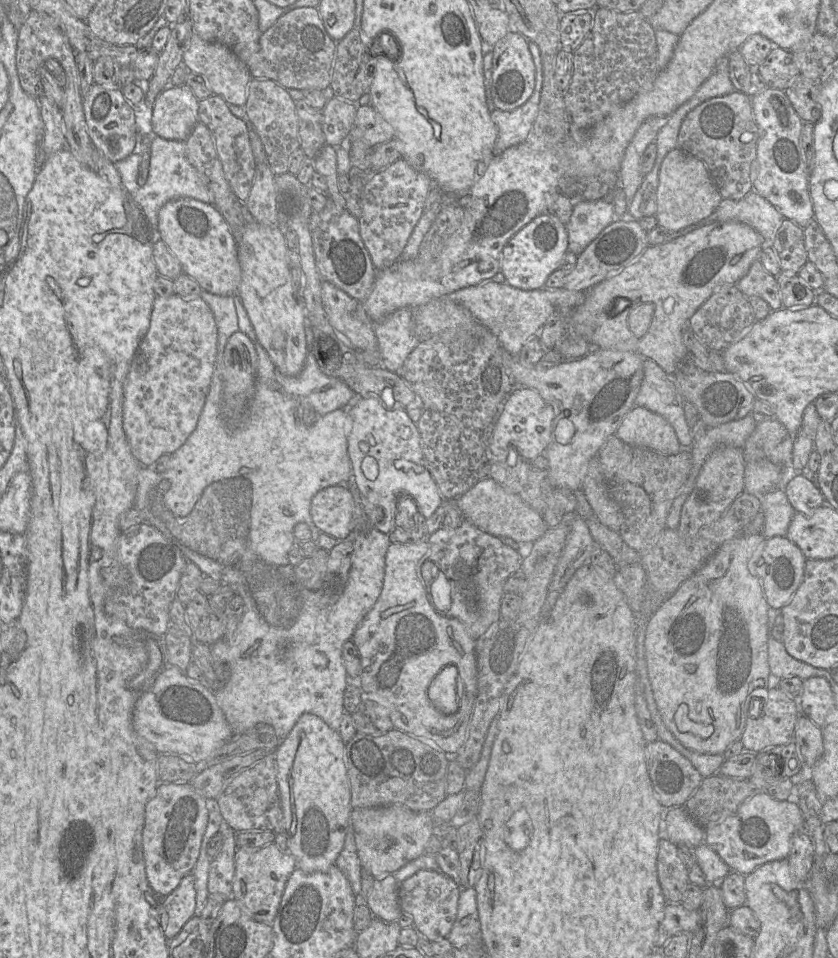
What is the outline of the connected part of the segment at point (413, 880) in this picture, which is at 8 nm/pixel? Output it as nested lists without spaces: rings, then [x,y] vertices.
[[[419,870],[399,884],[398,897],[401,909],[409,913],[414,925],[430,941],[447,938],[456,920],[461,887],[441,871]]]

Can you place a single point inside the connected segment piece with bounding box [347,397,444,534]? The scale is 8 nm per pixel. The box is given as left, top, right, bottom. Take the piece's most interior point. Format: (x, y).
(378, 436)

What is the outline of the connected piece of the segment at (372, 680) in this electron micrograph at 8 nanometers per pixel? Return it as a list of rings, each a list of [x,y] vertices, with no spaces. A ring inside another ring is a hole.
[[[426,539],[411,544],[389,545],[380,596],[355,630],[351,640],[357,647],[361,659],[361,673],[357,683],[363,692],[376,693],[387,698],[389,716],[394,728],[417,737],[428,738],[454,757],[465,741],[478,693],[475,640],[460,620],[438,611],[432,604],[421,576],[423,563],[427,560],[424,559],[424,555],[428,551],[429,543]],[[448,665],[456,666],[458,671],[458,707],[454,712],[443,713],[430,701],[428,688],[438,673]]]

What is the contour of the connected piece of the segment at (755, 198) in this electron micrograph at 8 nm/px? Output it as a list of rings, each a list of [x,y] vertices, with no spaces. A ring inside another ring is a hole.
[[[755,191],[740,200],[722,199],[718,207],[707,218],[697,224],[672,233],[672,239],[712,223],[740,222],[751,226],[771,246],[785,218],[766,199]]]

